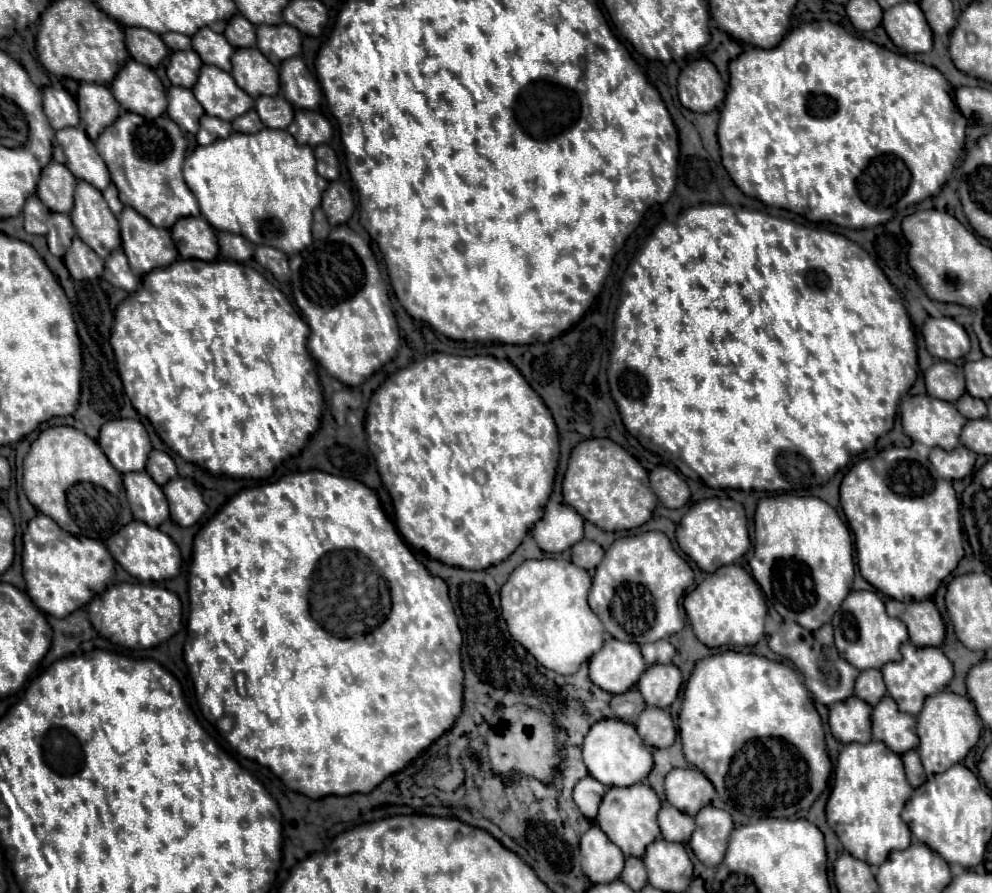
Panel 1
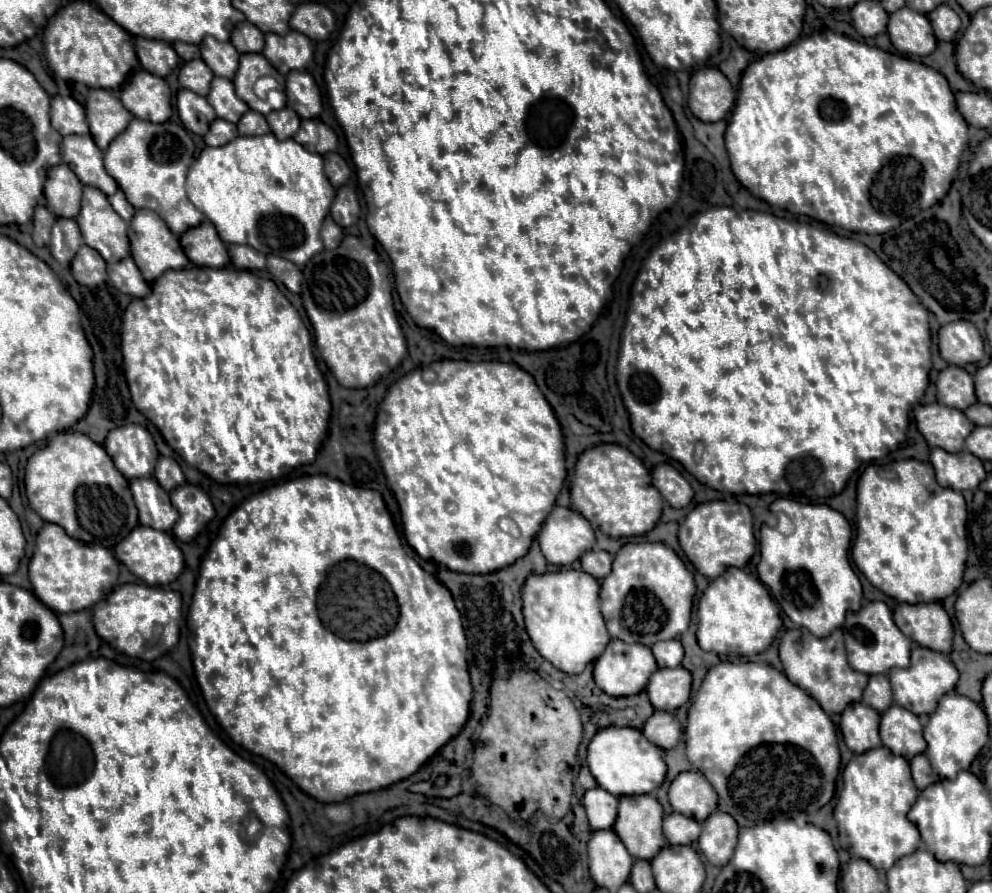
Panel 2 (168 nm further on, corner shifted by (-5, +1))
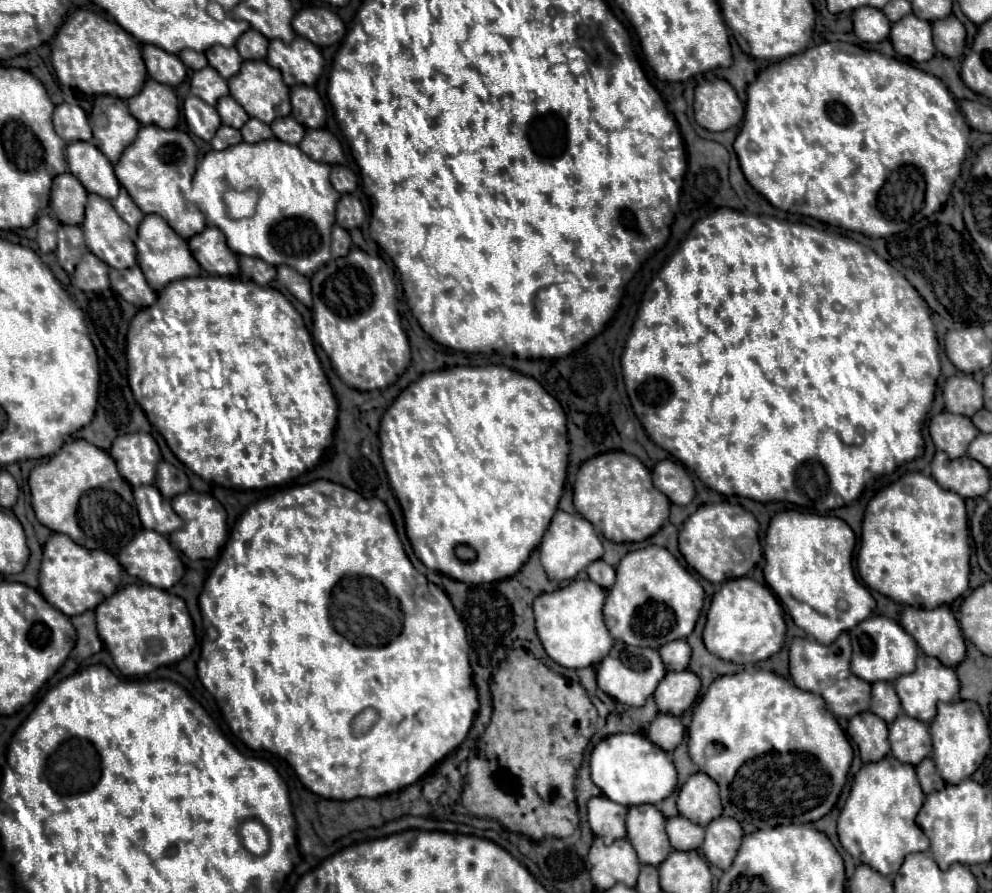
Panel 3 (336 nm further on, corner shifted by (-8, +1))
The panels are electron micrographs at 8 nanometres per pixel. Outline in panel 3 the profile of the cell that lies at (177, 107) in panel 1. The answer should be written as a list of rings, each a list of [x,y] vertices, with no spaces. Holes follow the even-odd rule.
[[[189,96],[185,100],[183,114],[185,114],[189,130],[205,142],[209,142],[215,136],[217,128],[221,126],[221,118],[217,110],[213,106],[205,106],[205,102],[201,102],[201,98],[197,96]]]

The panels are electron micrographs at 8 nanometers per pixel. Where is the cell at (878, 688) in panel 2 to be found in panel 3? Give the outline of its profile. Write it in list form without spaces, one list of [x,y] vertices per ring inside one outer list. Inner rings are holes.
[[[875,682],[873,692],[871,692],[871,712],[877,714],[881,720],[891,724],[899,712],[901,704],[897,698],[897,692],[891,682]]]

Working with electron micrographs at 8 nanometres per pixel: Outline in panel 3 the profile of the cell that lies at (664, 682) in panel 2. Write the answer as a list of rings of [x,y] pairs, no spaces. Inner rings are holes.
[[[691,670],[683,672],[667,672],[661,680],[661,686],[657,686],[655,702],[659,712],[681,716],[697,698],[701,690],[701,680]]]

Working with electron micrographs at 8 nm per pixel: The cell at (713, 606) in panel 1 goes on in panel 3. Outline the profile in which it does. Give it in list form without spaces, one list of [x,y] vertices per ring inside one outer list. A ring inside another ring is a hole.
[[[735,578],[725,582],[713,596],[707,612],[707,624],[703,630],[703,642],[707,650],[721,660],[735,664],[749,664],[767,660],[777,654],[785,640],[785,618],[783,608],[771,588],[751,580]]]

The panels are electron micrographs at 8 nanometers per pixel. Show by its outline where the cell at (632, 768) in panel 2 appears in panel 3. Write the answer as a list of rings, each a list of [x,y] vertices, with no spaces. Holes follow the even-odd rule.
[[[613,734],[601,740],[591,752],[591,780],[601,792],[621,806],[657,804],[669,798],[677,786],[677,770],[667,752],[653,746],[641,734]]]

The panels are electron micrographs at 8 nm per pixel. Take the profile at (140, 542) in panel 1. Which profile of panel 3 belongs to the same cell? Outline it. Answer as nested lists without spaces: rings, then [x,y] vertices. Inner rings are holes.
[[[141,530],[119,554],[121,566],[149,586],[169,590],[183,576],[183,562],[169,540],[153,530]]]

